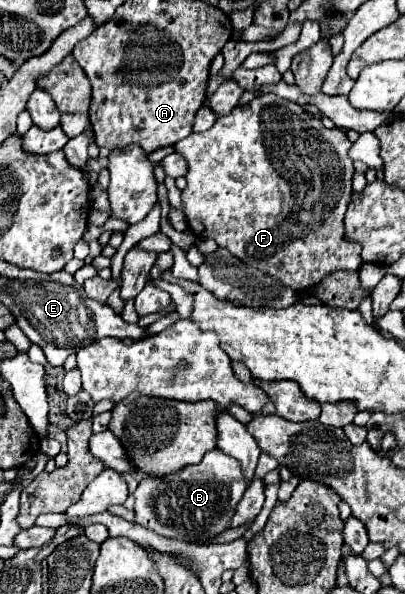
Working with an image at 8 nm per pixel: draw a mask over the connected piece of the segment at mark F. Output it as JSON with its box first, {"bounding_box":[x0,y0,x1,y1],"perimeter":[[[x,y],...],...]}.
{"bounding_box":[175,94,363,292],"perimeter":[[[259,94],[257,98],[253,98],[249,104],[245,106],[237,106],[235,110],[231,110],[229,116],[219,118],[207,132],[191,132],[187,138],[183,138],[181,142],[177,142],[175,152],[179,152],[187,164],[189,164],[189,172],[187,172],[187,188],[181,192],[183,196],[183,212],[185,218],[189,222],[189,228],[195,236],[199,238],[211,238],[215,240],[221,248],[227,248],[233,256],[241,258],[243,262],[247,262],[247,266],[259,268],[259,270],[267,270],[273,278],[279,278],[283,284],[291,286],[295,292],[301,290],[309,290],[315,284],[321,282],[323,276],[335,272],[335,270],[359,270],[359,266],[363,264],[361,254],[359,254],[359,246],[355,246],[355,242],[343,242],[343,218],[345,218],[345,210],[347,210],[347,202],[351,198],[351,178],[353,178],[353,160],[347,156],[351,142],[347,138],[347,134],[339,128],[325,128],[317,118],[313,118],[311,114],[307,114],[303,110],[303,106],[289,102],[277,94]]]}

